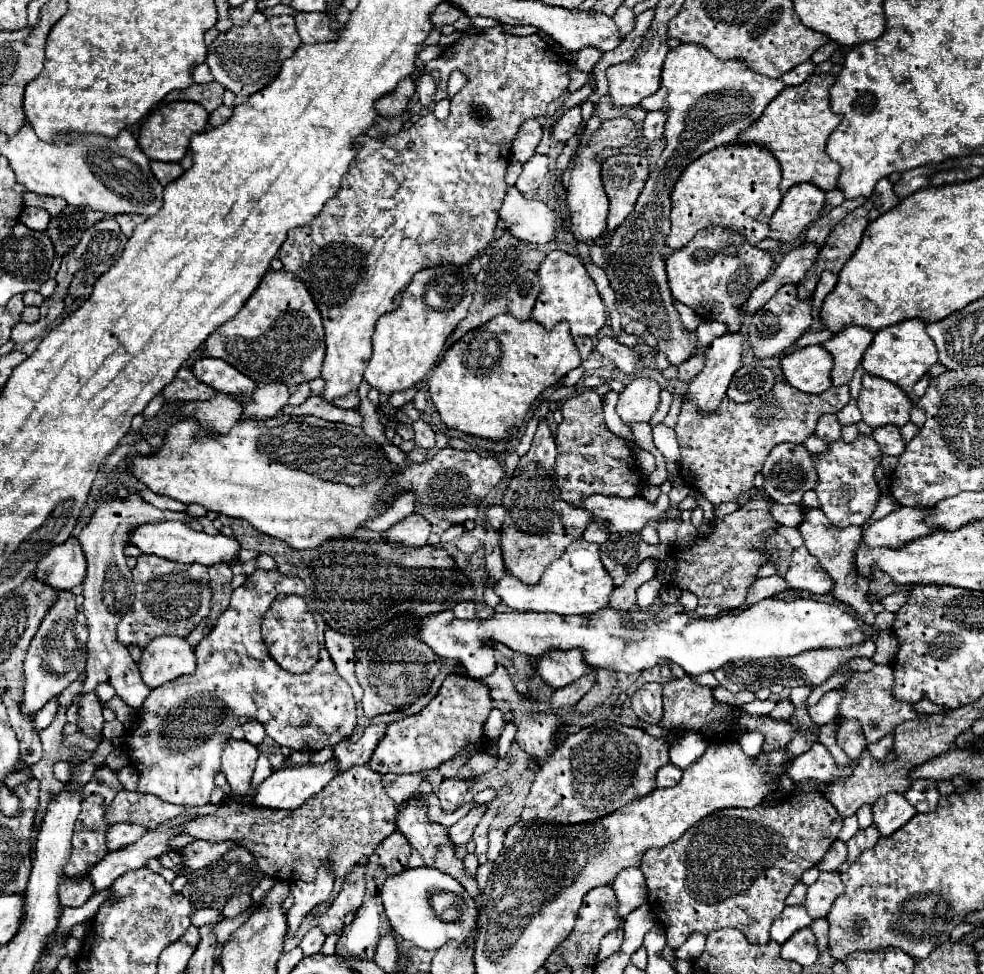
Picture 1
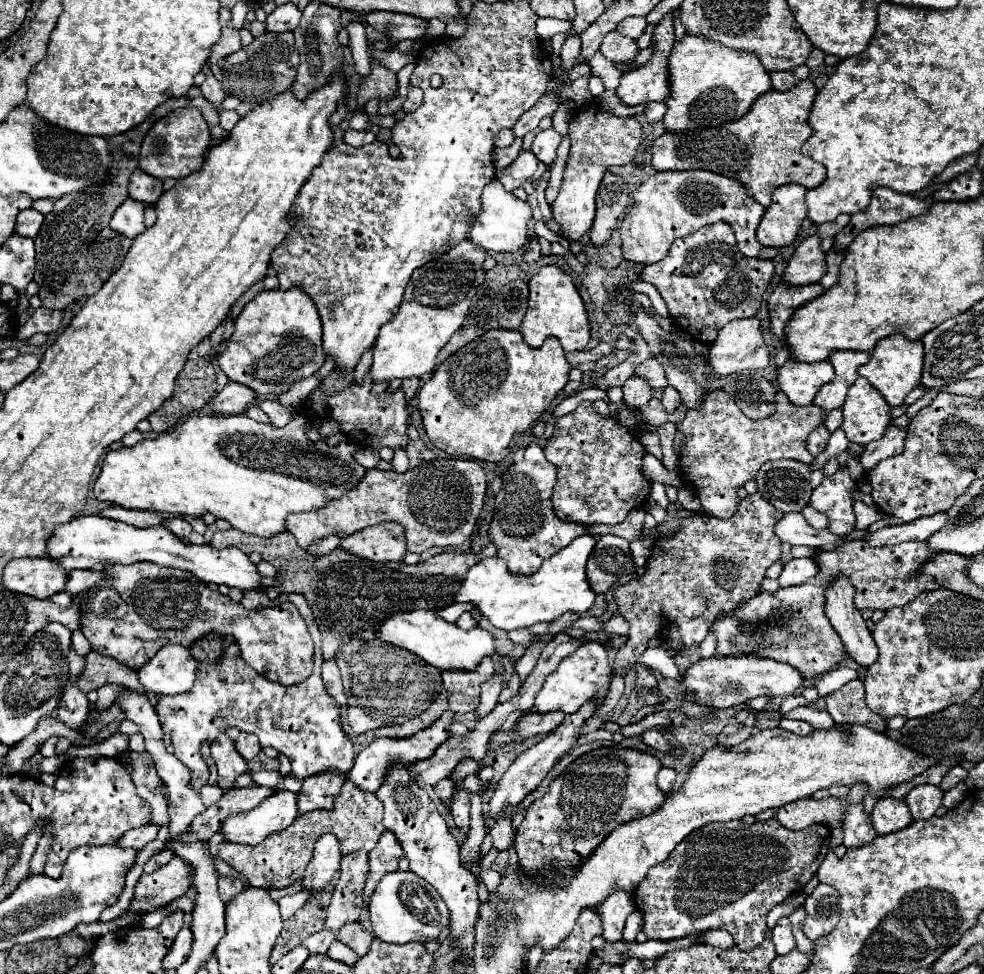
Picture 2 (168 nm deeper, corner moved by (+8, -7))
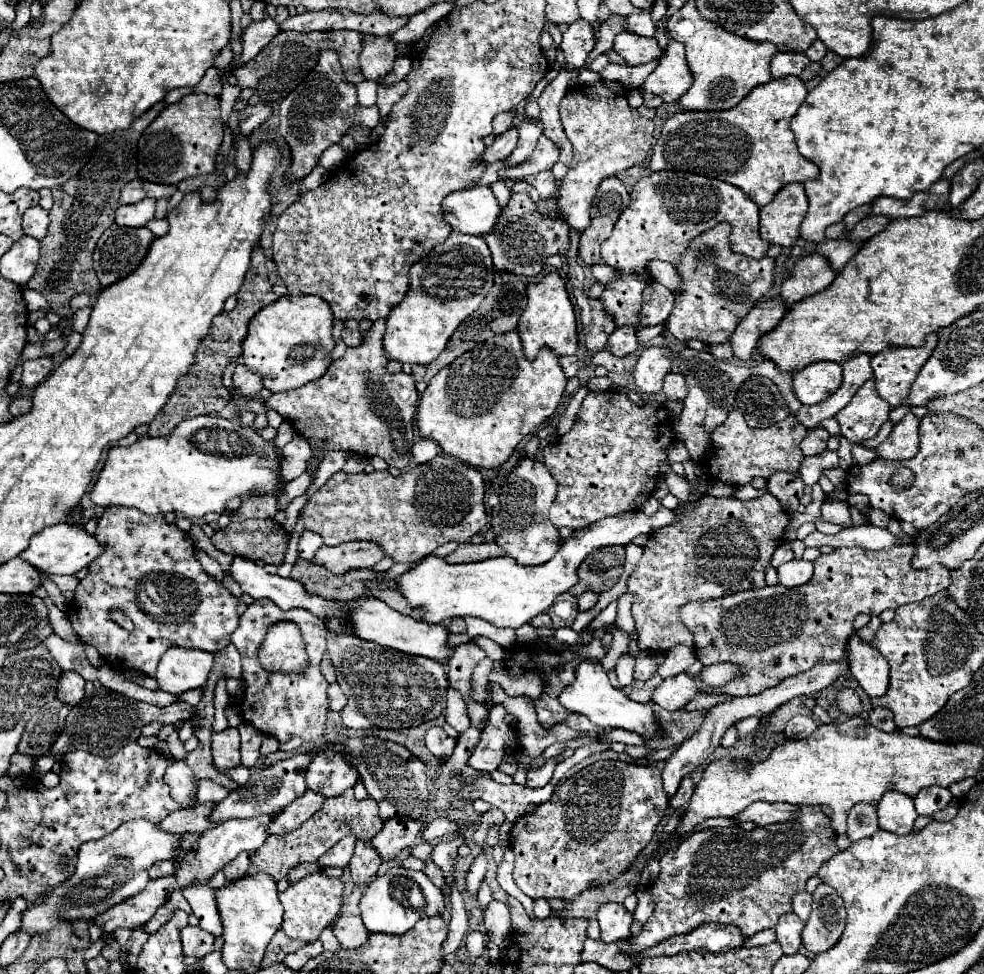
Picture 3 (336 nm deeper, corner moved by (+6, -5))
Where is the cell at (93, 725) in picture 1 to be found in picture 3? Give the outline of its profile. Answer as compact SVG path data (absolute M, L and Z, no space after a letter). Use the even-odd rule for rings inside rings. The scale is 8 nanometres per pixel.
M65 671L59 679L57 699L65 705L77 705L83 699L83 687L85 687L85 679L79 673Z

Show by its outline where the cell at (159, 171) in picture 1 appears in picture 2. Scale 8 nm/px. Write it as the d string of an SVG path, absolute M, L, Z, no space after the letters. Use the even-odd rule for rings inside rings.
M135 169L135 173L131 175L129 181L129 197L141 203L153 203L159 199L159 195L163 193L161 181L143 173L141 169Z

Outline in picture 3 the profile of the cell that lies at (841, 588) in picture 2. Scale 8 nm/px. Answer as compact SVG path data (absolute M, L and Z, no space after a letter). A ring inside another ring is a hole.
M857 633L849 637L849 669L869 697L879 697L889 687L889 663L883 655Z

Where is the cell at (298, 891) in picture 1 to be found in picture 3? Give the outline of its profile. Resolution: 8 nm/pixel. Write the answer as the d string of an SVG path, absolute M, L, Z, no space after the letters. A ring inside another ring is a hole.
M343 837L339 843L335 843L331 849L327 849L317 859L317 863L323 867L347 867L347 863L353 855L353 845L355 845L355 839Z

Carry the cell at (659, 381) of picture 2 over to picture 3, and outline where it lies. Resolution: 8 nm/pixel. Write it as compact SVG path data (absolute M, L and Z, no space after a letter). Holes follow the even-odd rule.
M667 373L665 375L665 385L663 385L663 393L671 399L683 399L683 395L687 393L687 387L685 387L685 379L683 375L679 373Z

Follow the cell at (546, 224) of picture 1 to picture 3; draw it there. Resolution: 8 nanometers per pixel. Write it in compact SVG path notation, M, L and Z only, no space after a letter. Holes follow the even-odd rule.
M471 187L447 195L443 213L455 231L467 235L489 235L501 215L501 205L491 187Z

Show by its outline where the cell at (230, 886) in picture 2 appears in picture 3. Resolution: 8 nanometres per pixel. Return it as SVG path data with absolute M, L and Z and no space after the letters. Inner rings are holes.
M241 853L239 857L235 857L231 863L227 863L225 865L225 879L227 879L227 883L233 883L233 881L237 881L237 879L243 879L245 877L245 873L247 873L247 867L249 867L249 861L251 861L251 855L253 853Z

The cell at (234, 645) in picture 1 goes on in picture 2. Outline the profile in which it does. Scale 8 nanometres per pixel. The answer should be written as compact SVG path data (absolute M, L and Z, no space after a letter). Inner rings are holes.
M247 591L241 605L245 609L257 609L274 607L281 603L293 603L303 621L309 627L309 633L314 642L314 670L313 675L297 685L285 687L281 683L271 683L269 679L257 675L241 657L239 657L239 645L233 643L231 637L225 637L225 653L217 665L201 665L197 673L197 681L191 691L173 695L173 697L161 697L157 705L157 715L161 721L161 727L165 733L171 735L175 757L185 763L191 769L191 785L195 791L199 791L207 779L209 769L203 761L199 749L205 739L219 737L227 727L237 727L239 731L255 733L261 741L261 747L275 747L277 751L285 753L289 757L291 775L295 779L307 779L311 775L319 775L325 771L339 771L349 773L355 761L355 749L351 739L343 733L339 723L339 705L333 697L327 695L323 681L321 681L321 637L317 627L313 625L311 609L303 595L279 595L271 600L261 591Z

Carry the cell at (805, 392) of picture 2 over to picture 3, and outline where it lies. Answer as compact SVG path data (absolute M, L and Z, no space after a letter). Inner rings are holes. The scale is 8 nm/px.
M833 361L811 363L799 371L793 371L793 393L803 405L815 405L823 401L841 381L841 365Z

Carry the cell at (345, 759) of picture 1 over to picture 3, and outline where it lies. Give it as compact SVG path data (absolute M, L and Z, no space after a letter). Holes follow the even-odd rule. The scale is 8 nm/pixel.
M307 789L299 799L295 799L295 803L287 805L287 807L275 817L275 823L271 823L269 831L271 831L273 835L283 835L283 833L287 833L287 831L293 831L293 829L299 827L301 823L305 823L315 811L319 811L325 801L327 801L325 795Z

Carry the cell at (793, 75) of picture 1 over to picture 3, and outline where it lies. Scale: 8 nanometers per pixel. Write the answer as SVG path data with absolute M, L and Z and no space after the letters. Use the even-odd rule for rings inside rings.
M777 53L771 59L771 75L773 79L787 75L801 75L809 63L811 61L803 53Z

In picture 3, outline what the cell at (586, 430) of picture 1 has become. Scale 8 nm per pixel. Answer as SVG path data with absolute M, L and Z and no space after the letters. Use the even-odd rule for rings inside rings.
M591 391L583 399L571 431L561 435L557 443L551 443L543 449L543 463L559 483L557 497L549 511L549 519L555 527L583 529L599 519L641 509L641 505L655 491L659 473L657 465L659 461L667 459L667 447L671 445L673 437L671 419L663 409L665 407L657 401L649 401L645 407L639 407L617 391Z

